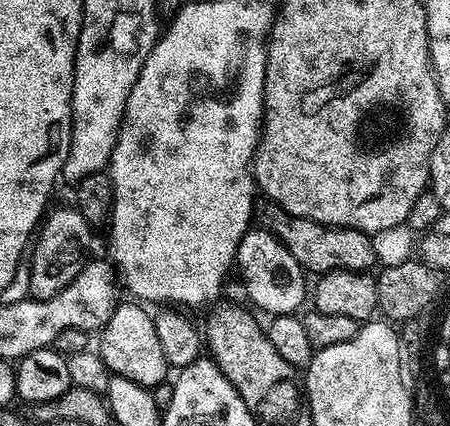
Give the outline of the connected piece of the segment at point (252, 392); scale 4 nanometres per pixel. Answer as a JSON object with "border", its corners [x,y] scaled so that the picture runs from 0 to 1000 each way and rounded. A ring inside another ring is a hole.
{"border":[[[478,718],[476,732],[467,739],[467,751],[453,768],[453,805],[467,812],[464,840],[476,845],[476,854],[516,894],[524,923],[542,941],[542,951],[564,951],[591,913],[622,890],[622,880],[640,880],[640,866],[658,866],[613,829],[604,800],[596,800],[584,761],[569,758],[556,742],[542,739],[507,721]]]}

